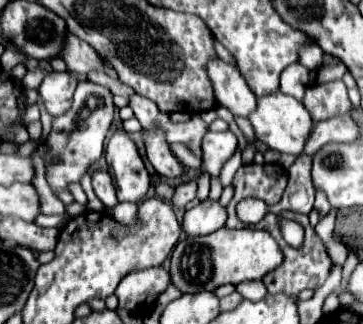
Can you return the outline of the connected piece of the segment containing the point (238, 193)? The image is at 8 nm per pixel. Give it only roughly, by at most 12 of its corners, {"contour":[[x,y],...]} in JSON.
{"contour":[[243,164],[227,206],[229,228],[243,228],[237,204],[281,200],[287,172],[281,164]]}

